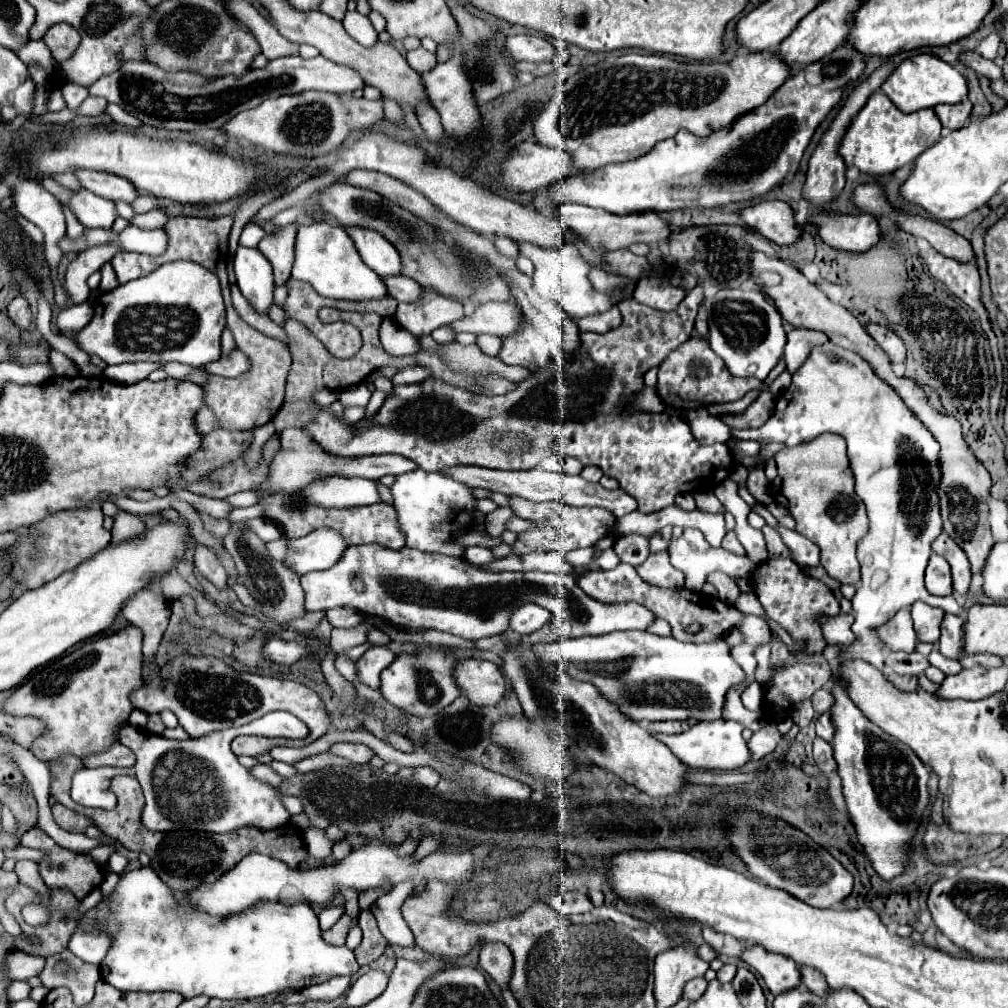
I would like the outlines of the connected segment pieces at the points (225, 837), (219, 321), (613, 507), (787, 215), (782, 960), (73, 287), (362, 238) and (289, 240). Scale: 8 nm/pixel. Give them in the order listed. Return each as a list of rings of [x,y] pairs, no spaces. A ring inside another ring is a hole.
[[[63,754],[61,758],[49,762],[49,766],[51,766],[51,796],[55,798],[55,802],[61,802],[63,806],[87,816],[103,834],[115,836],[125,848],[135,850],[135,852],[145,852],[153,862],[155,874],[171,890],[189,892],[189,890],[199,888],[201,884],[213,884],[217,878],[227,874],[235,866],[235,862],[239,862],[241,858],[245,858],[251,852],[267,854],[269,858],[285,862],[289,868],[299,868],[307,858],[303,832],[291,822],[285,822],[283,828],[275,828],[275,830],[259,830],[253,826],[243,826],[243,828],[237,828],[237,830],[227,832],[227,834],[175,832],[175,836],[171,836],[165,832],[149,832],[139,822],[139,814],[141,814],[141,808],[145,804],[143,792],[141,792],[139,782],[131,776],[121,775],[111,781],[113,792],[117,797],[117,803],[119,803],[113,810],[83,808],[79,804],[67,804],[67,800],[69,800],[67,794],[71,790],[71,774],[81,766],[81,758],[71,756],[71,754]]]
[[[179,260],[173,264],[163,264],[151,276],[131,280],[123,286],[117,286],[111,292],[101,294],[95,302],[93,320],[79,334],[75,334],[75,342],[83,352],[101,358],[105,364],[179,362],[199,368],[219,360],[223,328],[225,328],[225,306],[217,276],[195,262]]]
[[[451,466],[447,470],[441,470],[441,474],[455,478],[457,482],[467,484],[471,488],[477,486],[477,488],[485,488],[491,492],[501,492],[505,496],[521,496],[531,502],[561,500],[571,506],[601,506],[601,508],[611,510],[617,518],[635,510],[635,500],[625,490],[605,490],[601,484],[583,482],[583,478],[579,478],[579,476],[553,474],[553,472],[547,472],[541,468],[533,468],[527,472],[505,472],[505,470],[489,470],[489,468],[481,468],[481,466]]]
[[[759,202],[741,212],[741,218],[747,226],[755,228],[767,240],[789,246],[799,240],[801,230],[795,226],[793,210],[785,202]]]
[[[751,944],[747,946],[741,954],[739,960],[751,968],[755,968],[761,978],[765,980],[767,988],[777,996],[783,990],[789,990],[791,986],[799,986],[801,978],[799,978],[799,968],[795,962],[791,962],[791,958],[783,956],[783,954],[775,954],[765,950],[763,946]]]
[[[95,246],[89,252],[85,250],[79,254],[67,268],[65,276],[65,290],[73,304],[87,302],[91,290],[87,286],[87,278],[97,272],[105,262],[109,262],[119,250],[115,246]]]
[[[351,226],[351,228],[347,228],[347,234],[355,242],[355,248],[361,254],[363,262],[371,270],[375,270],[379,276],[397,276],[397,274],[401,274],[399,252],[379,232],[359,228],[359,226]]]
[[[289,224],[289,226],[277,228],[273,234],[267,234],[257,246],[273,266],[275,284],[285,284],[287,278],[291,276],[295,234],[297,234],[297,226]]]

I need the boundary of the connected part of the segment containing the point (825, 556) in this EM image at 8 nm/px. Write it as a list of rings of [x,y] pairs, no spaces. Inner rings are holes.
[[[821,434],[819,438],[815,438],[815,442],[779,450],[775,454],[775,460],[777,460],[779,472],[777,472],[777,478],[771,482],[773,500],[791,512],[795,520],[795,532],[803,534],[805,538],[809,538],[819,546],[821,566],[827,570],[831,578],[839,580],[841,584],[853,584],[853,586],[859,584],[861,574],[859,574],[859,562],[855,560],[855,550],[857,550],[857,542],[869,530],[869,518],[861,498],[853,490],[855,478],[849,468],[849,458],[847,458],[843,438],[839,438],[837,434]]]

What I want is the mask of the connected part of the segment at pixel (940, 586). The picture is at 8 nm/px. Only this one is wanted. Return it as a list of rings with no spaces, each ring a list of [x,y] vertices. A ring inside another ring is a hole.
[[[931,554],[927,570],[925,570],[925,586],[931,594],[937,594],[937,596],[953,594],[951,572],[949,572],[949,566],[943,556]]]

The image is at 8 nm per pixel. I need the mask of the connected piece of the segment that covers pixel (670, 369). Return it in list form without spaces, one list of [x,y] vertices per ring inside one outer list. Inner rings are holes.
[[[693,336],[679,348],[675,348],[663,366],[659,366],[659,396],[674,408],[692,409],[707,404],[721,404],[721,402],[733,402],[743,398],[749,390],[761,386],[755,378],[737,378],[733,376],[723,360],[709,348],[707,338]]]

